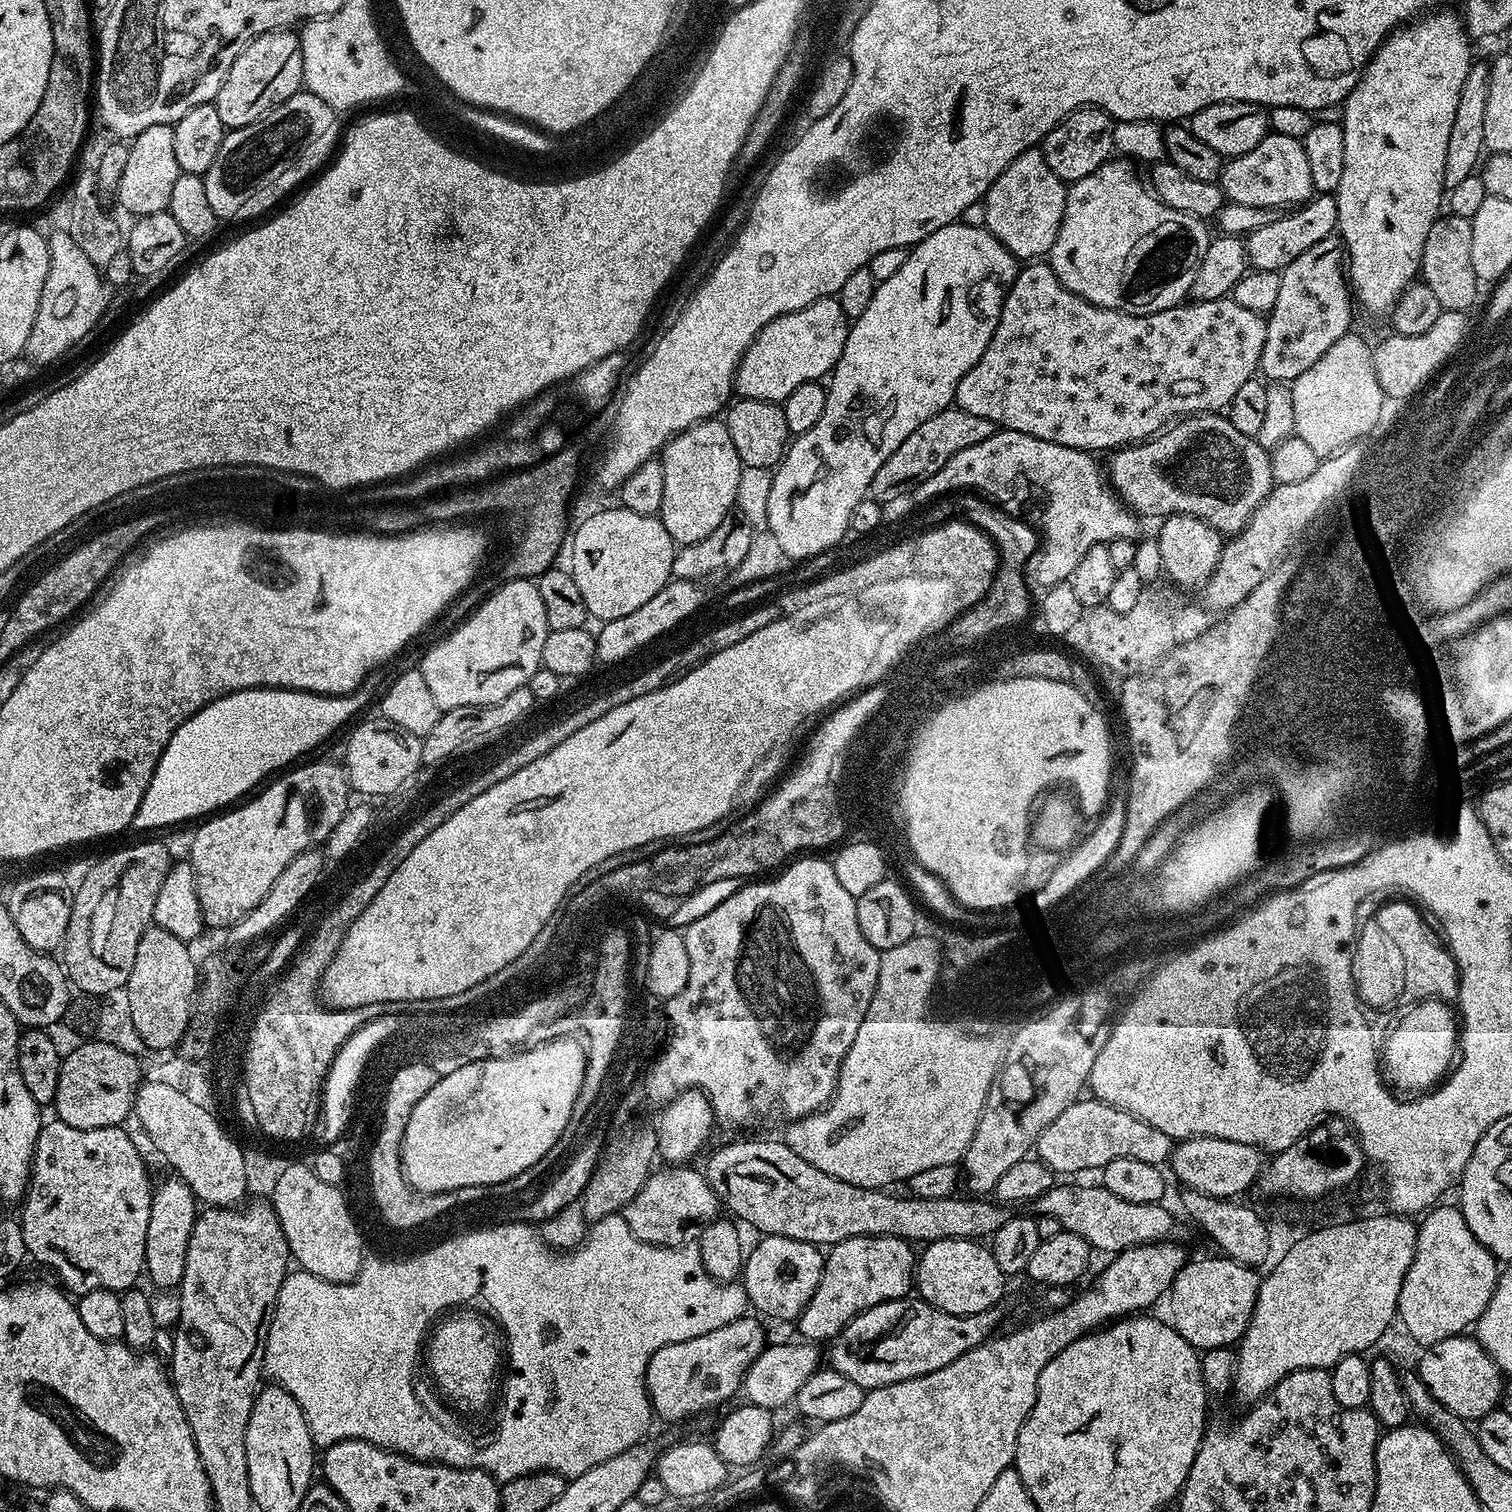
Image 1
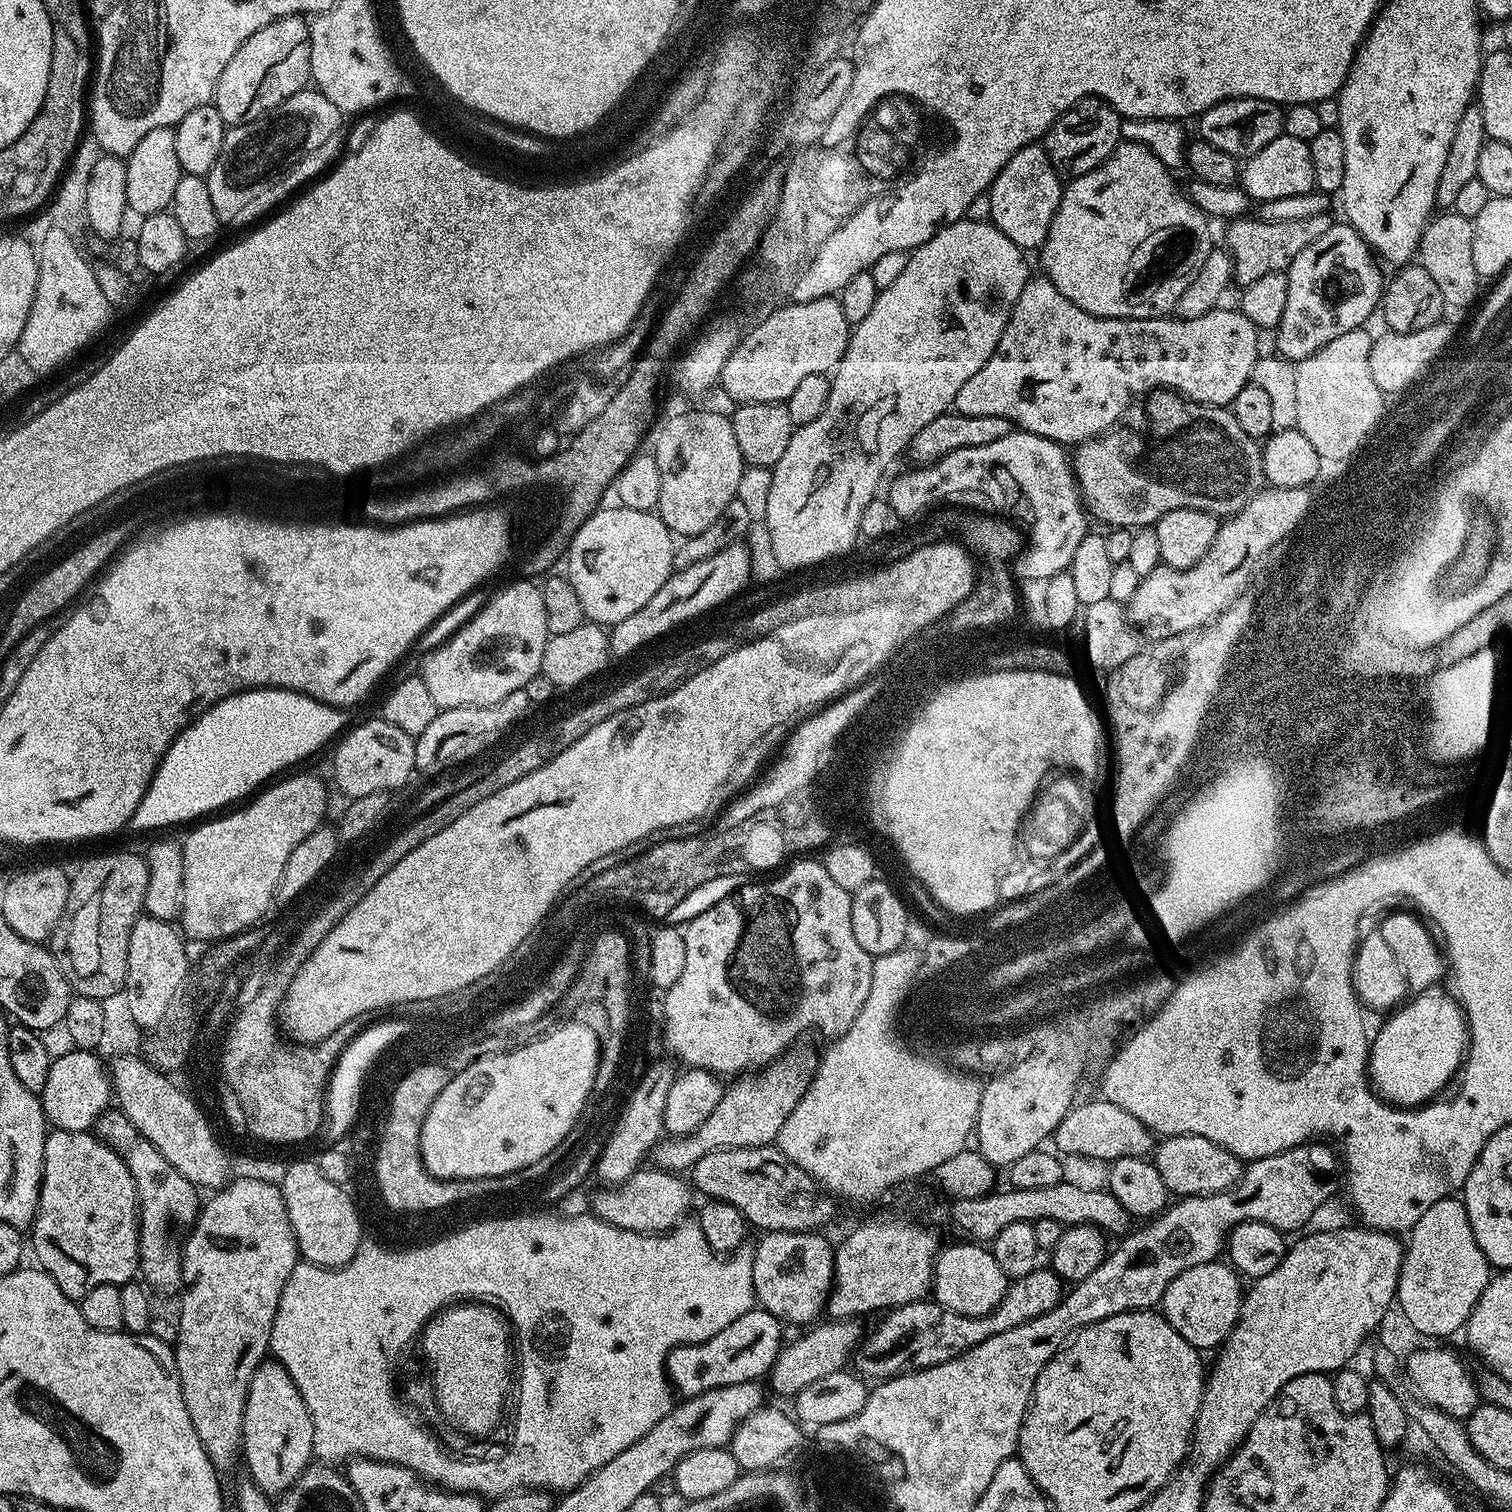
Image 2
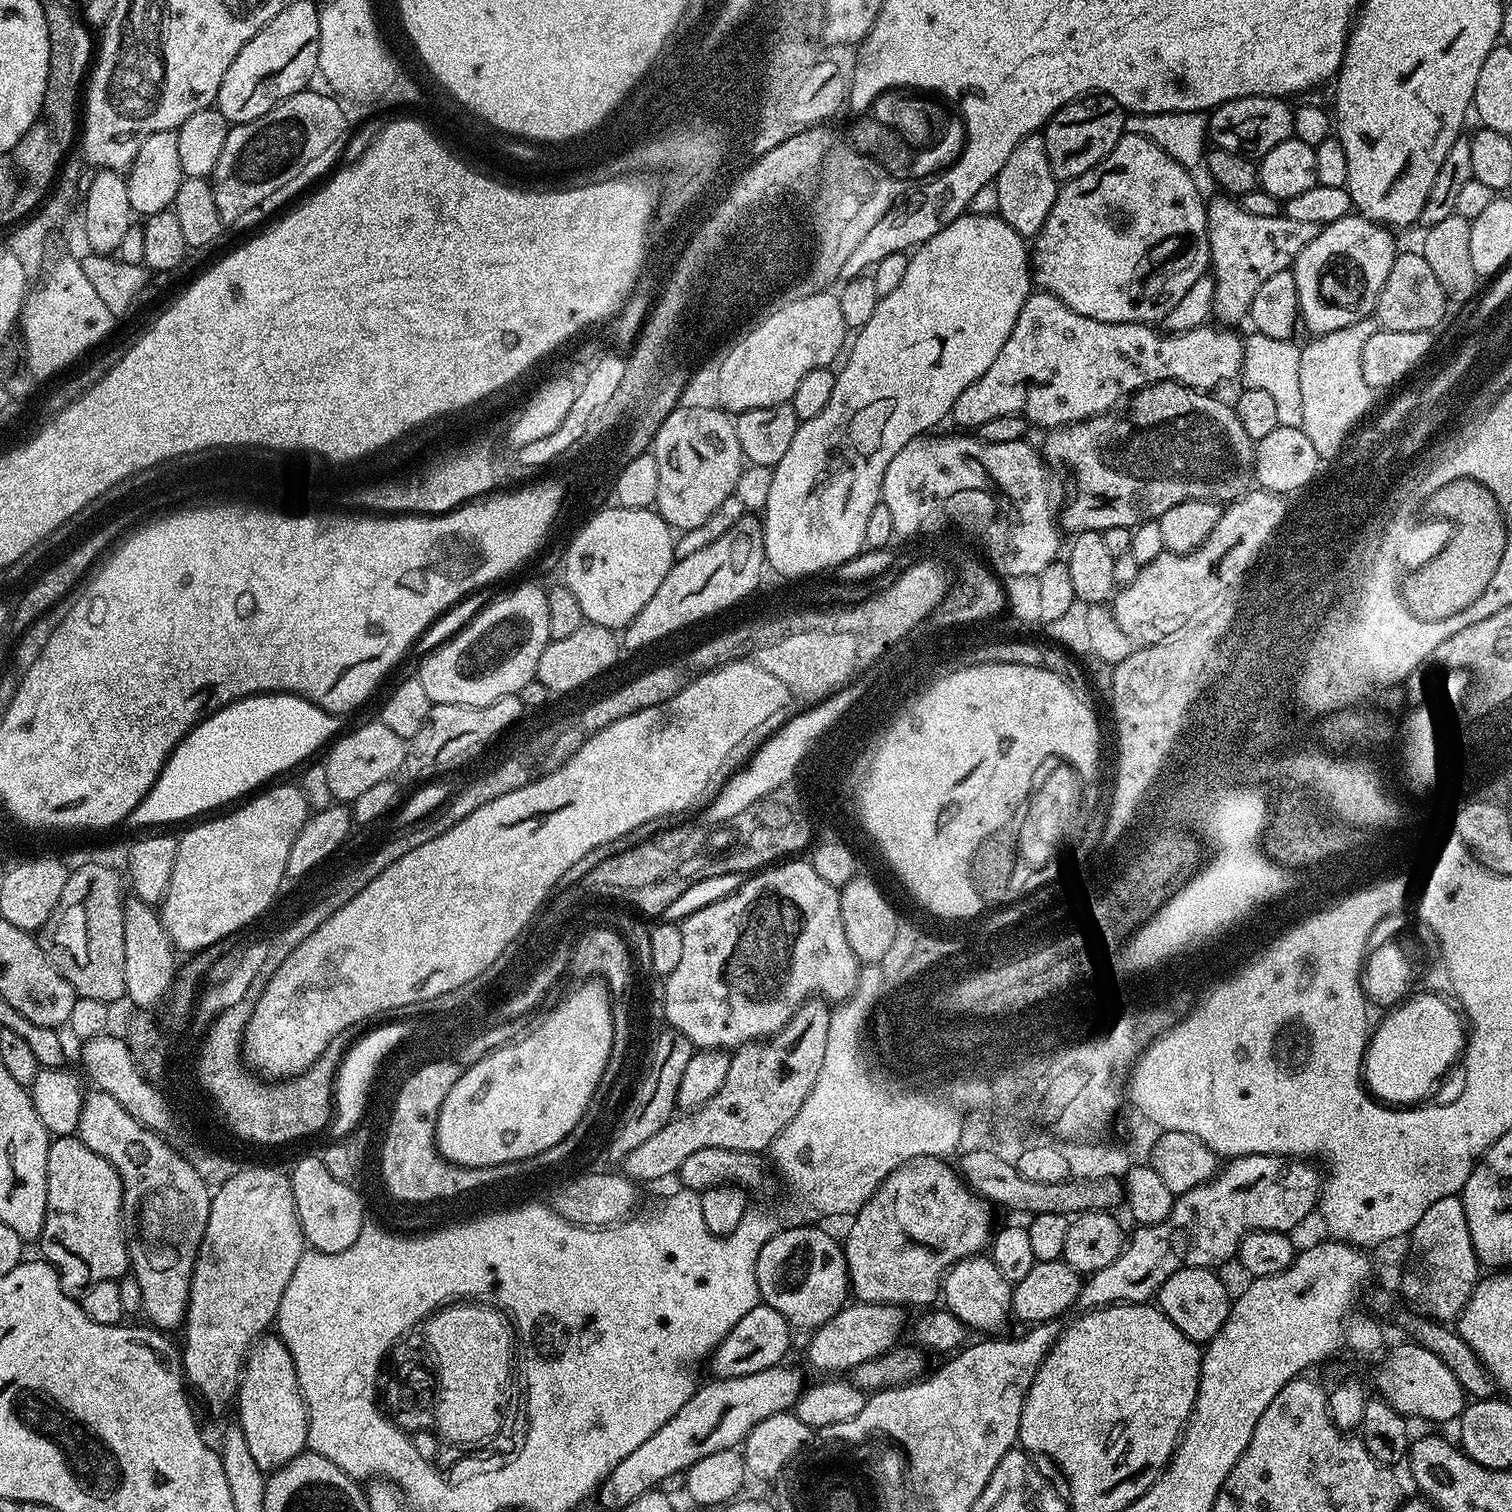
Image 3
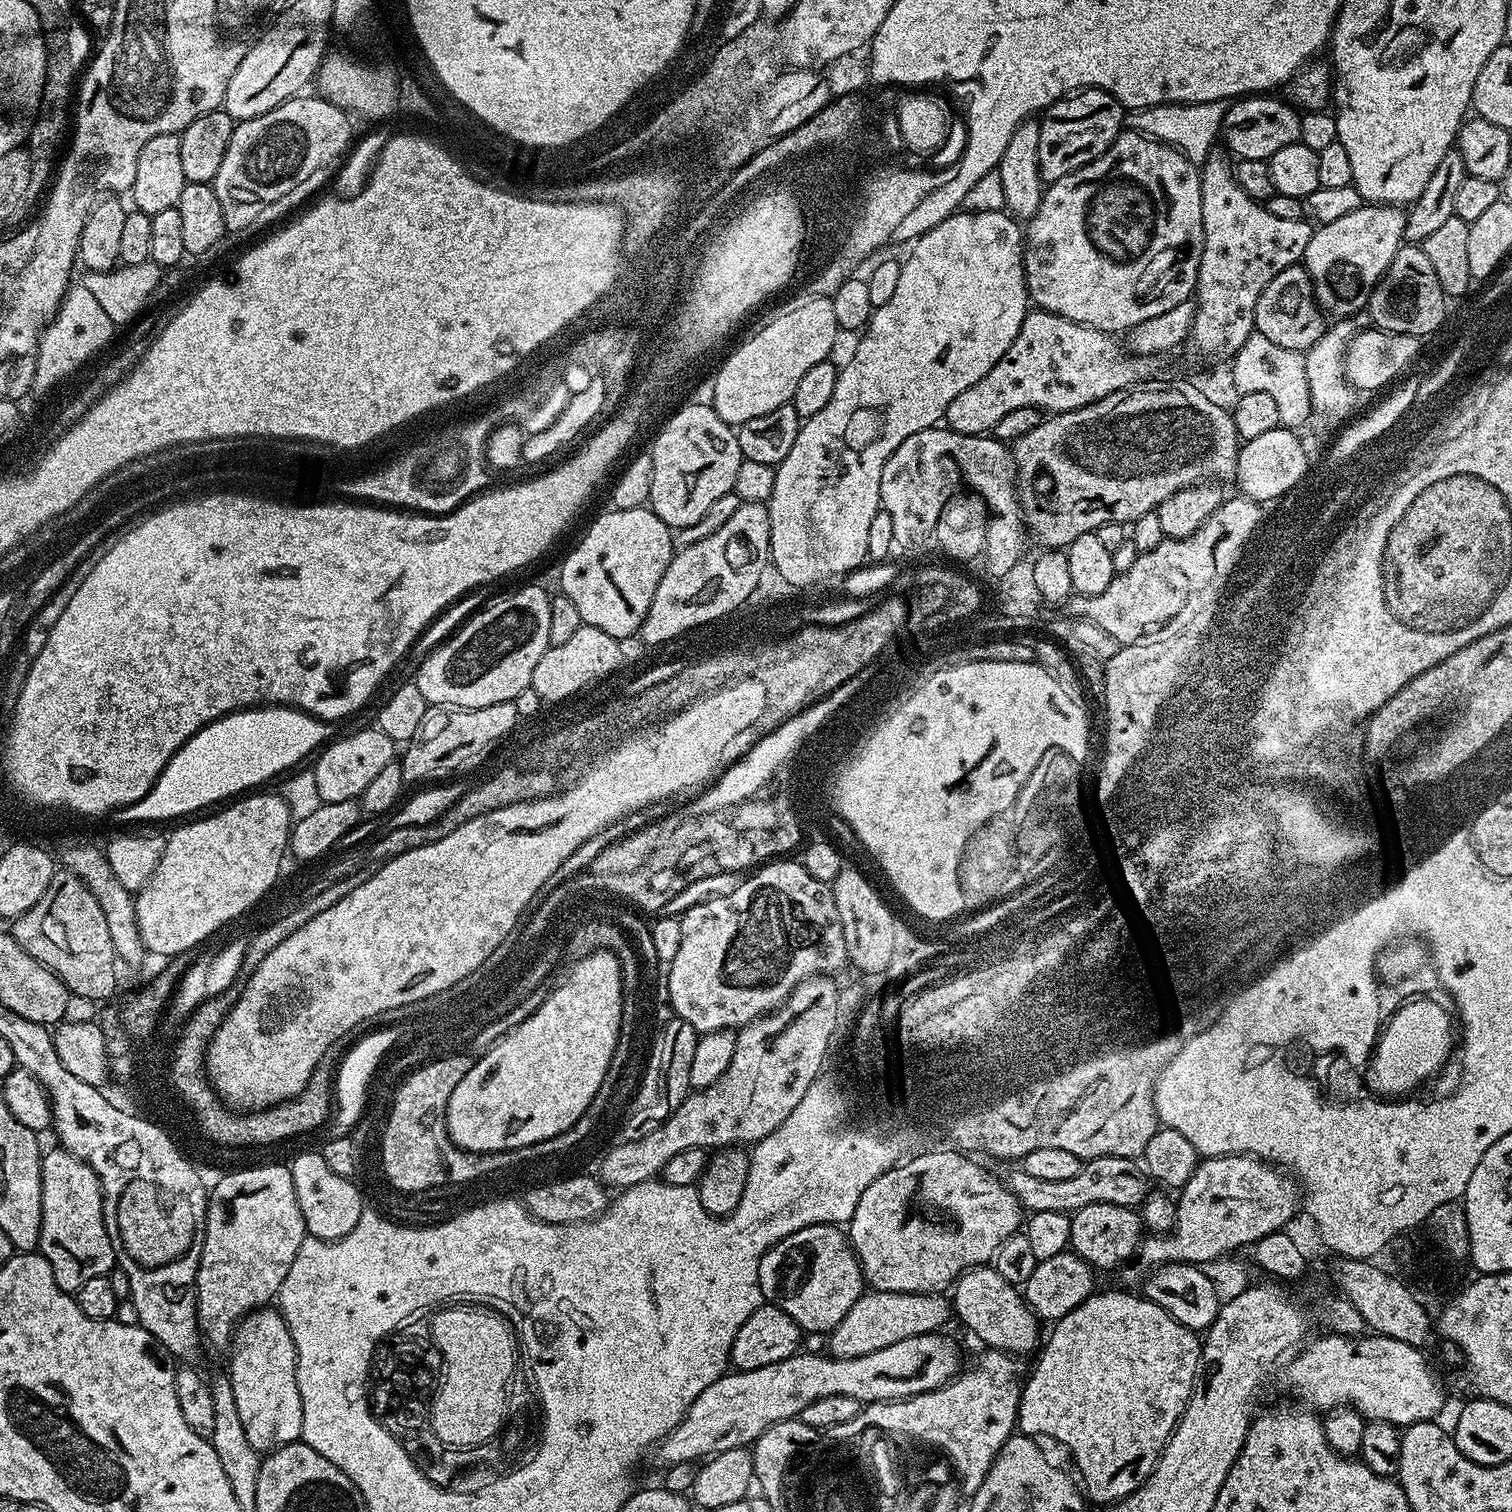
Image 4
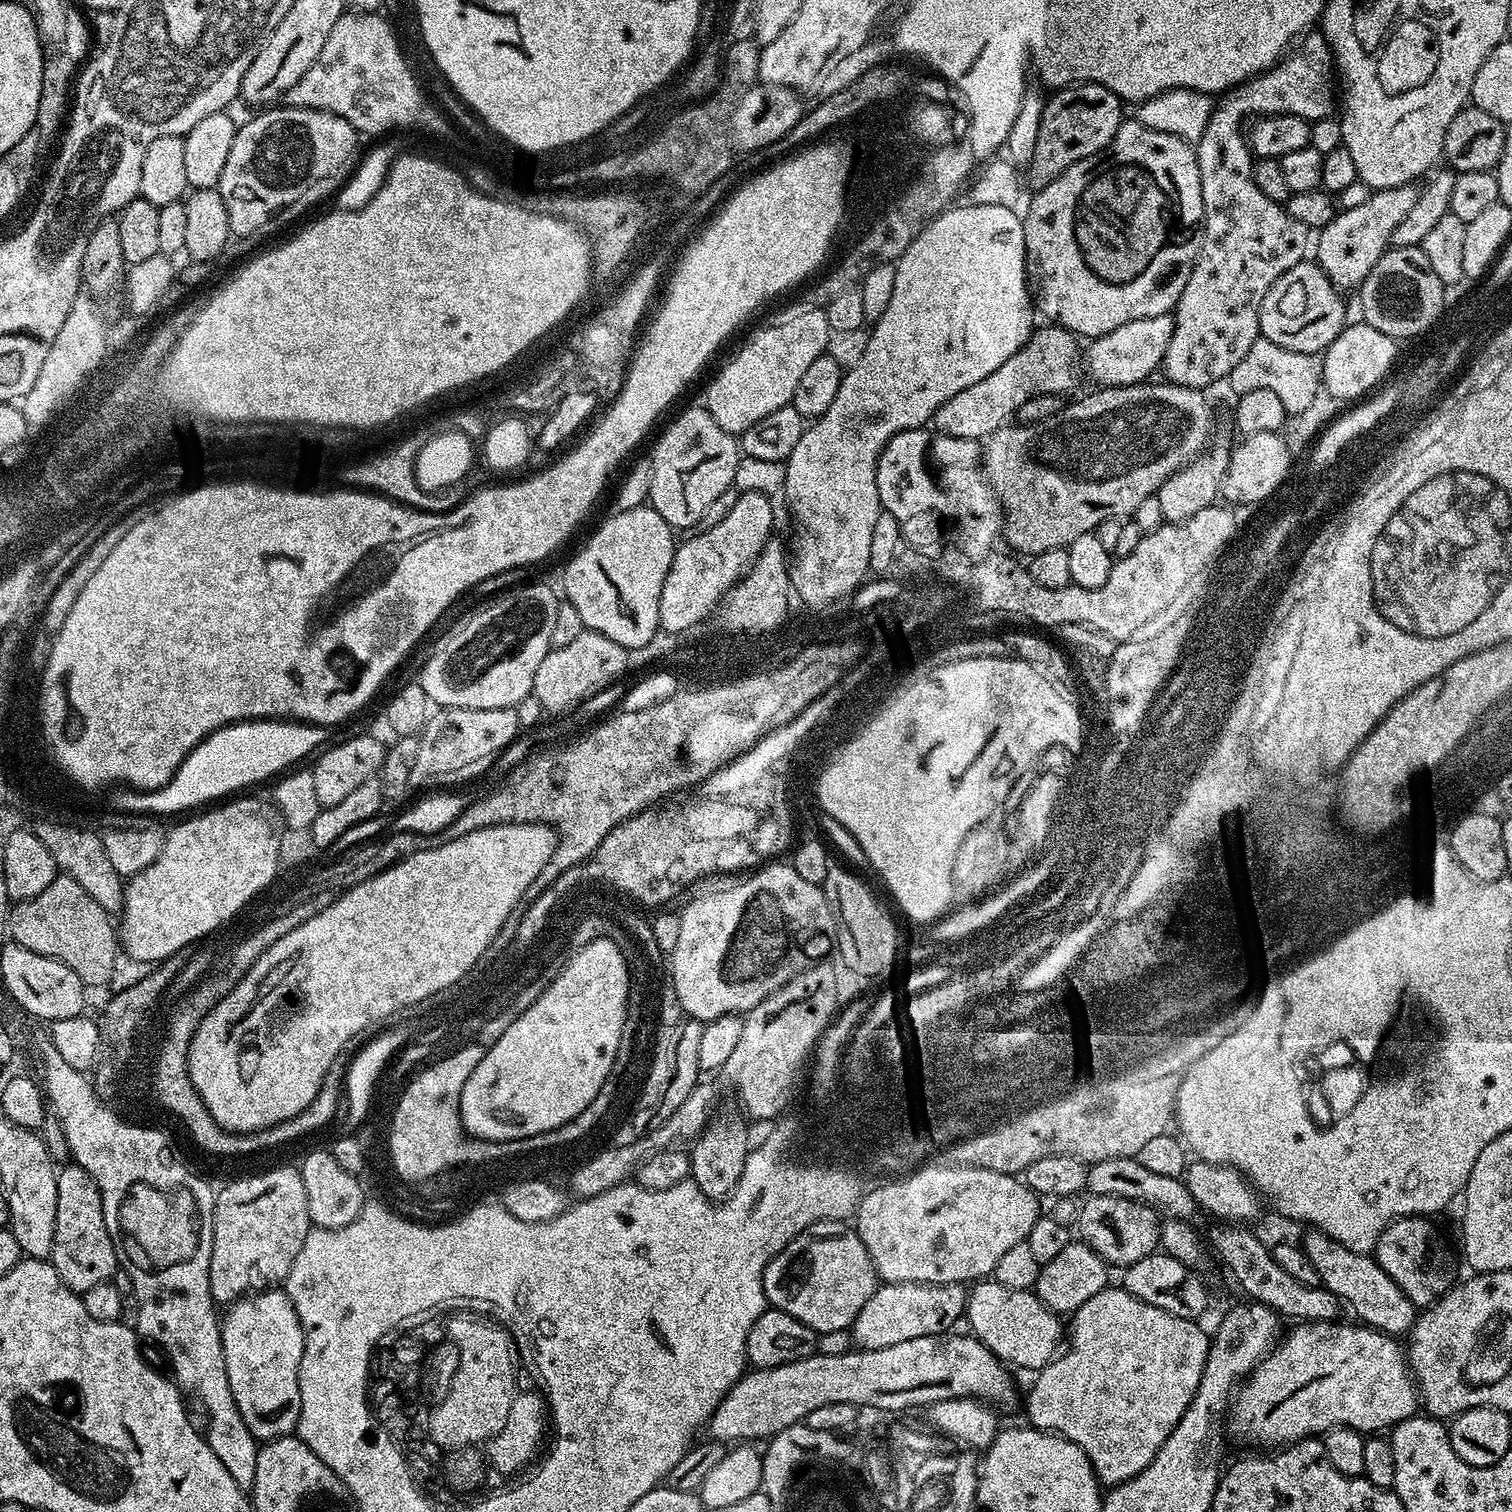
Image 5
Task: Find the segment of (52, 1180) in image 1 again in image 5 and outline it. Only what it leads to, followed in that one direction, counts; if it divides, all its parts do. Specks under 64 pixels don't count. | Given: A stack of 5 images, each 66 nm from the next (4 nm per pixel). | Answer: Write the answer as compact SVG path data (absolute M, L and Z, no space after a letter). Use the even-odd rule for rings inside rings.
M75 1162L64 1167L56 1173L56 1221L50 1263L56 1267L56 1273L65 1286L77 1294L83 1294L90 1290L90 1286L111 1280L112 1273L118 1267L116 1247L112 1245L112 1239L106 1230L102 1198L92 1176Z

